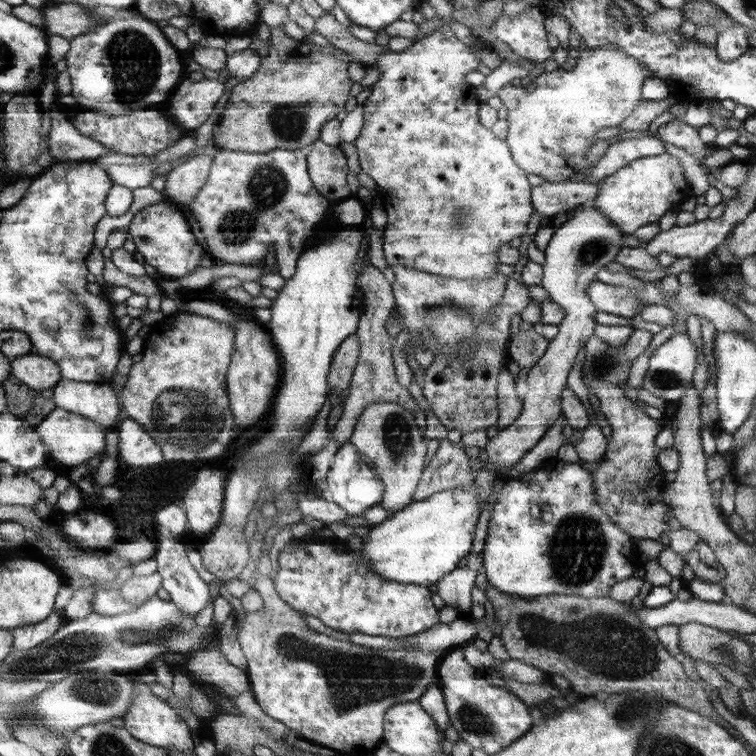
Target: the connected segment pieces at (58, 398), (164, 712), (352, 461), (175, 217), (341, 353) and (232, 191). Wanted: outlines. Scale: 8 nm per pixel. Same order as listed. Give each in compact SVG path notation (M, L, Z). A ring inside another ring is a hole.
M61 378L61 382L52 391L58 408L98 421L98 424L106 425L106 428L114 430L112 426L120 419L119 398L110 384L82 383Z
M136 673L131 674L131 679L135 684L137 694L134 696L134 703L131 704L130 711L123 716L124 728L138 740L145 741L146 744L184 754L193 753L195 738L189 724L181 717L179 711L174 710L165 700L154 695L147 683L137 679Z
M346 442L342 448L336 452L334 462L326 476L326 489L330 501L338 504L348 515L363 515L366 510L374 505L380 505L384 494L384 483L380 480L378 473L368 467L364 460L360 459L358 450L351 444Z
M166 201L152 204L137 212L126 231L132 235L137 251L142 254L144 260L160 274L172 280L192 274L200 266L202 256L206 254L196 242L196 236L186 216Z
M351 335L338 348L333 363L330 365L329 384L332 394L343 394L349 389L354 376L354 367L360 358L360 338Z
M277 148L265 153L249 153L221 149L213 156L207 181L187 210L198 224L197 229L216 261L258 265L264 263L266 254L270 248L274 248L278 272L288 280L297 270L298 256L306 238L312 234L314 226L324 218L326 210L331 206L332 202L313 184L306 150Z

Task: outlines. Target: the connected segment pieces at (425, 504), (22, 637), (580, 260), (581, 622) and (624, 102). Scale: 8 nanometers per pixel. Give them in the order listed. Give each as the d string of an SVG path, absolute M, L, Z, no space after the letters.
M474 482L465 487L437 492L426 500L410 503L383 523L369 527L370 533L362 538L365 545L358 550L365 556L365 559L369 560L369 569L385 579L402 581L406 584L425 584L426 587L430 587L458 568L460 559L470 553L472 540L475 537L474 530L476 530L481 514L479 496L475 488Z
M56 612L42 622L11 629L13 633L13 650L30 650L37 647L45 640L50 639L53 634L56 634L64 621L62 614Z
M590 204L578 206L575 208L573 218L568 219L563 225L555 228L553 237L548 242L544 250L546 261L543 264L542 284L551 296L550 298L556 304L562 305L565 310L565 319L558 325L558 335L550 341L550 346L538 363L529 370L528 374L522 375L520 383L520 397L523 400L523 407L520 416L510 425L499 430L486 444L484 452L488 454L488 461L496 466L499 470L496 476L502 478L508 476L509 470L520 462L520 458L529 452L537 442L546 434L549 426L551 427L558 417L562 414L561 397L566 392L567 379L570 369L575 362L579 350L586 345L586 342L592 338L597 325L594 314L598 312L596 306L590 302L587 297L587 288L591 282L595 281L597 272L600 271L609 262L616 260L616 256L623 247L625 236L627 234L616 224L613 223L600 209Z
M486 582L486 597L494 607L495 618L499 622L499 637L508 654L514 660L543 670L550 676L558 674L568 680L570 690L582 697L606 698L624 691L638 691L652 695L662 695L669 702L682 708L693 709L710 720L719 714L714 710L709 690L690 679L682 669L682 663L666 645L659 640L655 629L643 623L630 607L630 603L618 602L606 597L586 599L574 595L538 596L538 598L520 598L502 594L500 589Z
M605 44L594 50L586 49L577 58L572 70L558 68L544 71L536 78L528 91L522 85L505 84L497 91L498 98L508 110L508 132L505 140L512 149L513 159L530 174L538 174L548 182L580 182L594 165L588 165L588 148L595 144L596 132L604 128L620 127L631 115L632 110L644 98L644 82L649 68L644 61L625 53L618 45Z

